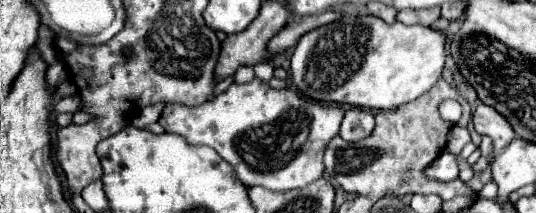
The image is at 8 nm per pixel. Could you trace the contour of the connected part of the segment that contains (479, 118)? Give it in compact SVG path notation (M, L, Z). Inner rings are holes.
M480 104L474 114L472 114L472 124L476 128L478 134L488 134L494 140L494 152L490 156L482 156L472 168L474 172L482 172L490 166L490 162L516 138L516 134L512 132L512 126L508 124L508 120L494 110L492 106Z

